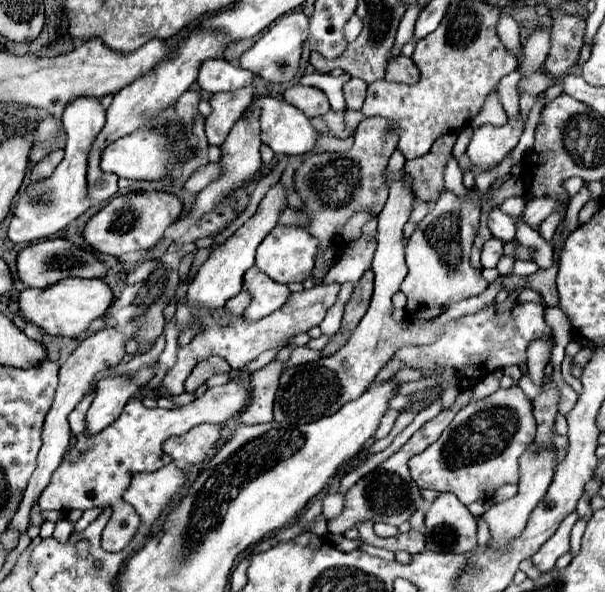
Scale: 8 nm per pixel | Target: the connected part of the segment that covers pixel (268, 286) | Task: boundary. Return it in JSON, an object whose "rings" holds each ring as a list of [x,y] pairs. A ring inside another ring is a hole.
{"rings":[[[256,265],[252,269],[248,269],[248,273],[244,273],[242,289],[248,291],[252,297],[250,305],[244,309],[244,315],[242,315],[246,321],[258,321],[258,319],[274,313],[292,295],[286,285],[280,285],[280,283],[268,279],[264,273],[260,273],[260,269]]]}

